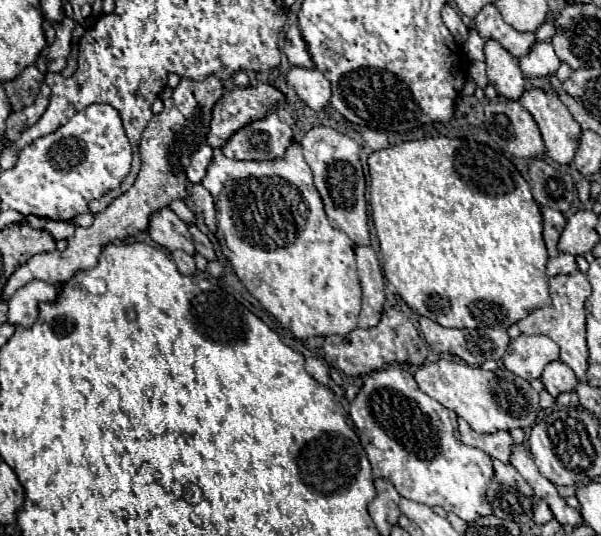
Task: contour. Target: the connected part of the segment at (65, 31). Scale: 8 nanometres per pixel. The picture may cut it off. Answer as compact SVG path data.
M65 18L63 22L55 22L57 36L53 44L47 48L47 72L61 72L65 68L67 56L71 52L71 30L75 22L71 18Z

